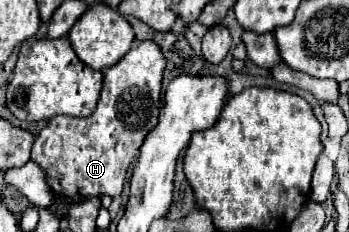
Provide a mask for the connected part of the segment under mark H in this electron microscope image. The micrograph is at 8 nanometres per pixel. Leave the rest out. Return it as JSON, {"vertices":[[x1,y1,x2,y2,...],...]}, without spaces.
{"vertices":[[140,41,136,43,122,61,108,67,104,71,104,85,100,93,100,101,96,111,86,119,74,117,54,117,48,125,38,133,32,145,32,161,40,165,46,175,46,183,54,197,64,197,70,203,80,203,88,197,118,197,124,187,124,177,130,163,138,157,140,145,144,137,158,125,160,115,160,87,162,87,162,73,166,67,166,59,160,47,154,41]]}

